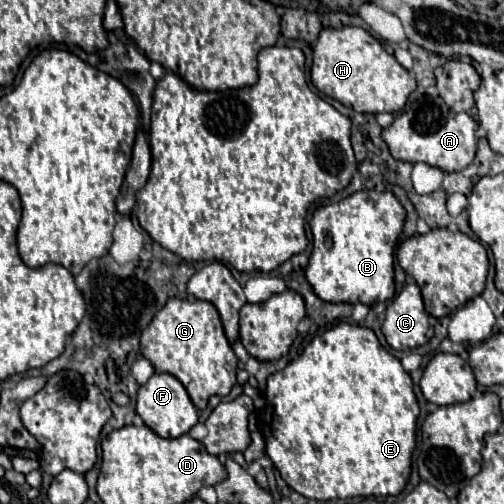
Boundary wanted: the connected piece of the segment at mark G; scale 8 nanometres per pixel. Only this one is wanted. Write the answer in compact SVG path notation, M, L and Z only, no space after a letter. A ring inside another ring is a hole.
M169 298L141 334L141 354L153 364L155 372L175 376L199 410L207 406L211 396L227 396L237 382L237 356L225 338L219 314L211 302Z

